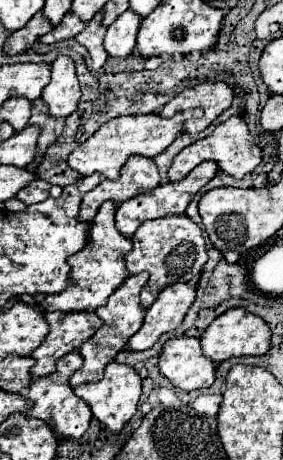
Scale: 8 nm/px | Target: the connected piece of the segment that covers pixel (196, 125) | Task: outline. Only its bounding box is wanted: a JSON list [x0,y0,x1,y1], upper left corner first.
[161,82,233,134]

